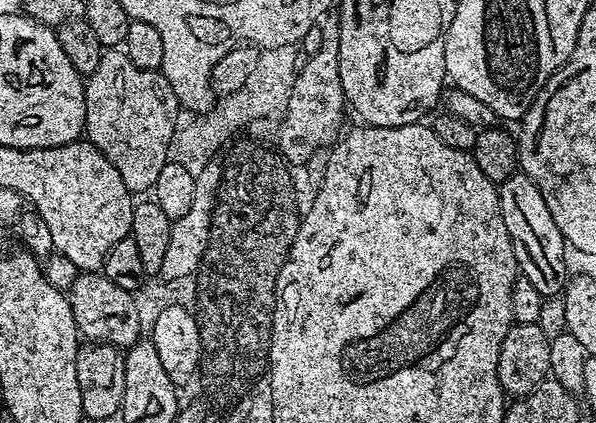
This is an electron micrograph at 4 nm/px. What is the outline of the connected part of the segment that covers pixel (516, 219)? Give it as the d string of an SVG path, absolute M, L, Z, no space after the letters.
M523 172L511 174L505 182L499 183L498 189L502 224L506 224L506 232L510 232L510 240L514 248L519 273L526 280L530 280L530 284L534 284L534 288L538 288L540 294L545 296L559 295L568 285L570 277L568 262L564 259L566 243L562 232L558 232L558 224L554 224L554 216L550 216L550 208L546 208L546 200L542 200L542 192L538 192L534 180L530 180L527 174Z

